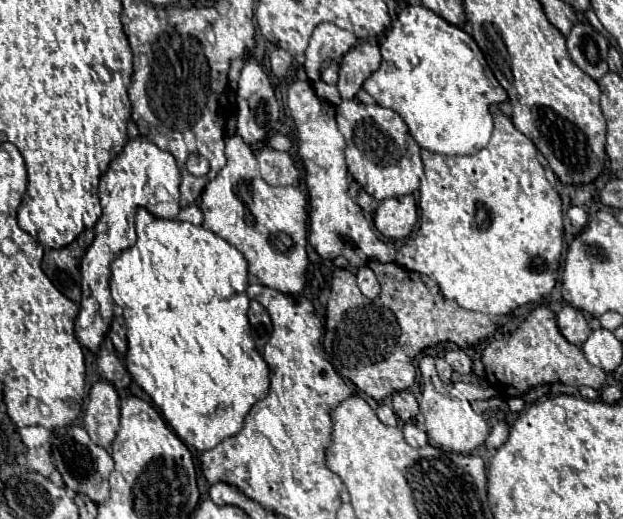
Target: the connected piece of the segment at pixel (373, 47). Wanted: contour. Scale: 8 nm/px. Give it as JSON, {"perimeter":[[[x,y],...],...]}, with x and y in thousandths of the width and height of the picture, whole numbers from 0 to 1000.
{"perimeter":[[[579,77],[567,89],[547,116],[544,135],[544,181],[551,193],[567,193],[570,181],[579,173],[583,158],[608,131],[612,100],[608,85],[599,77]]]}

